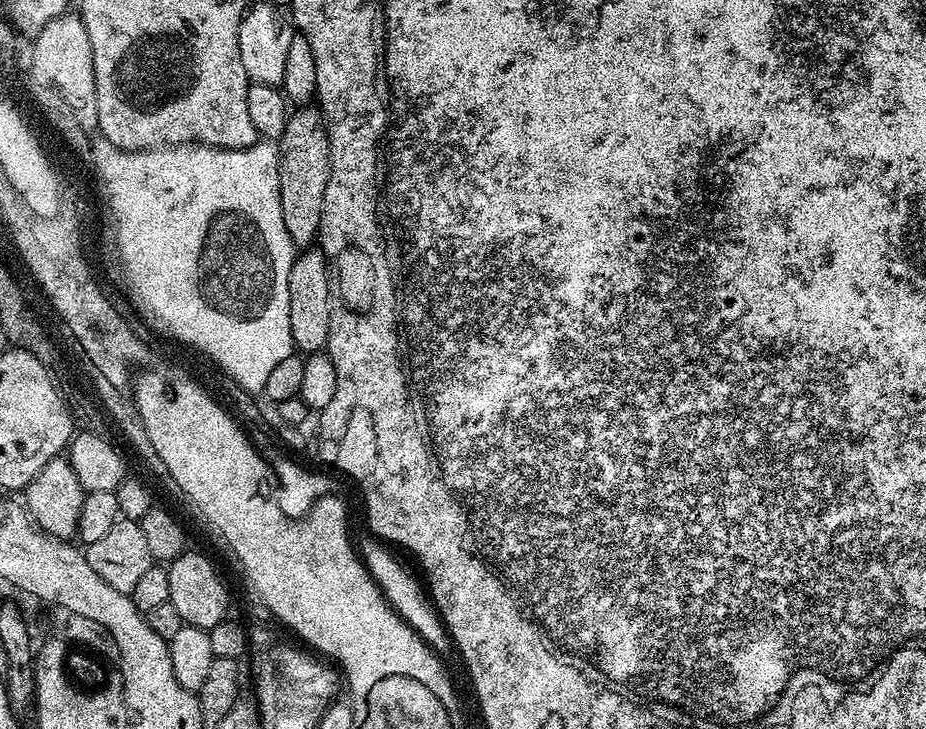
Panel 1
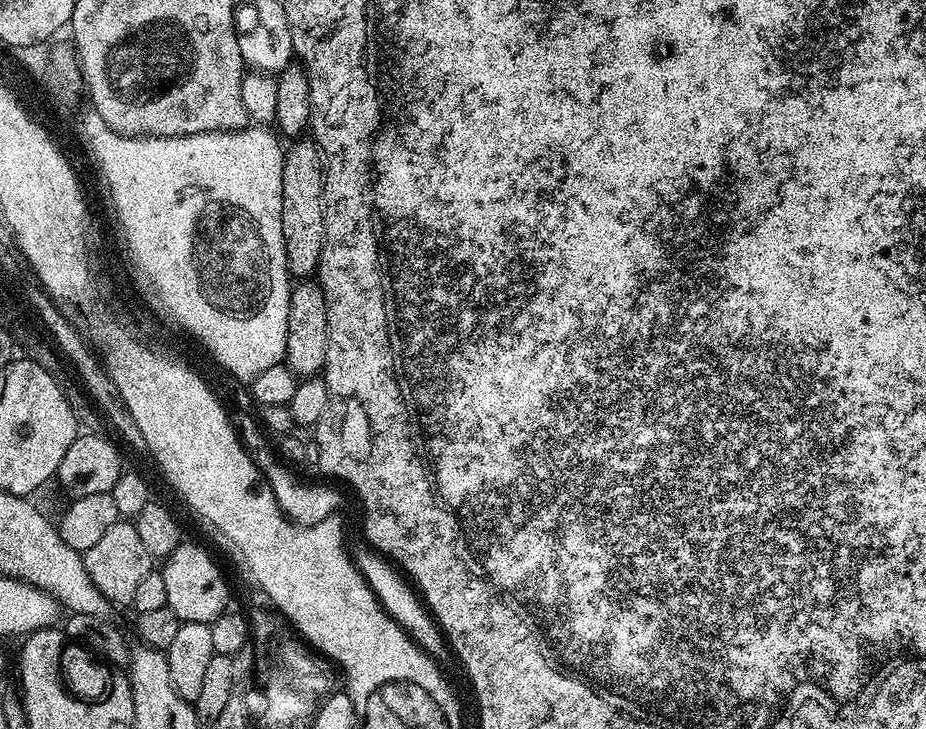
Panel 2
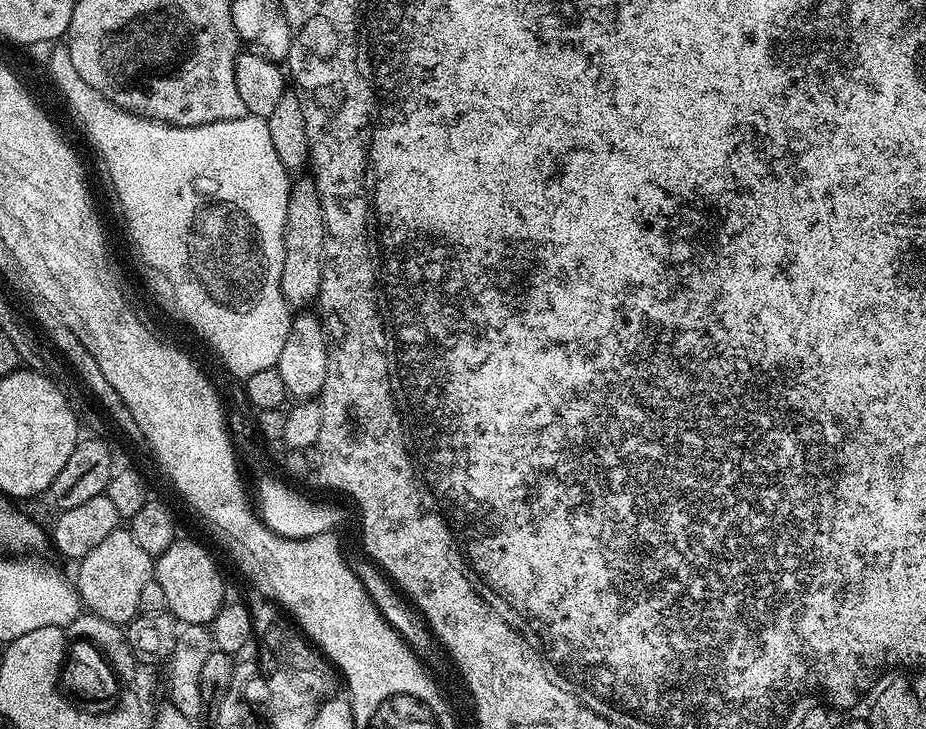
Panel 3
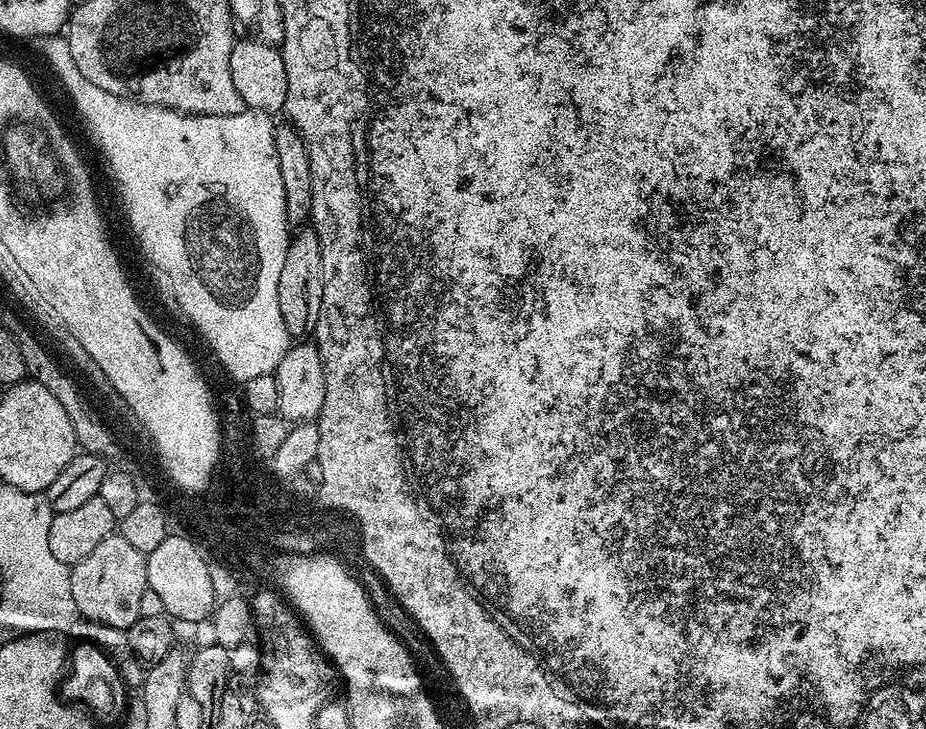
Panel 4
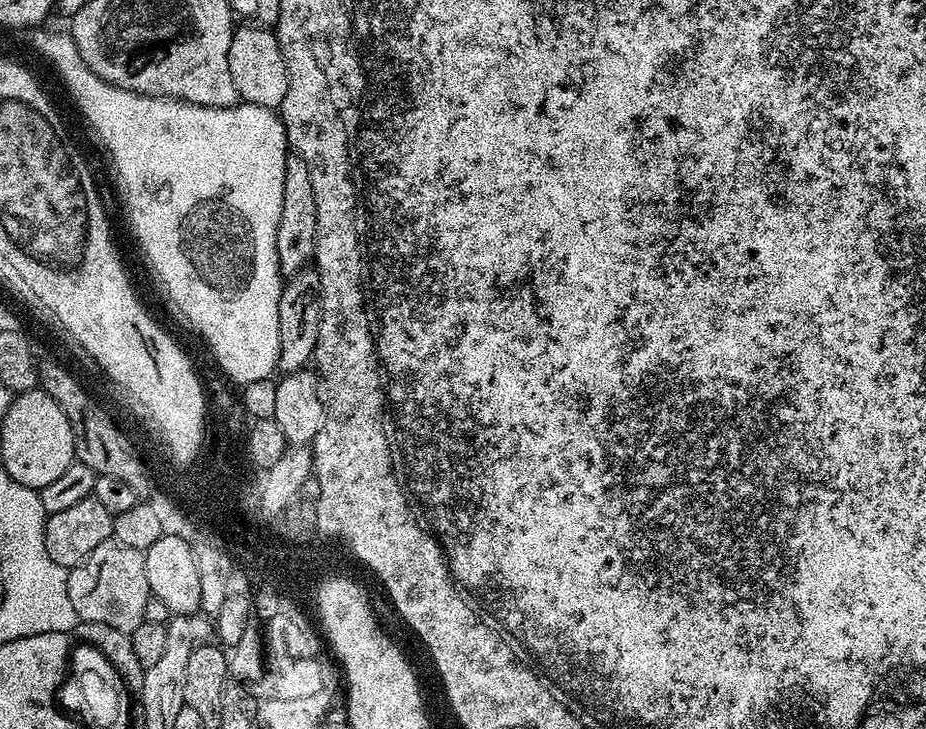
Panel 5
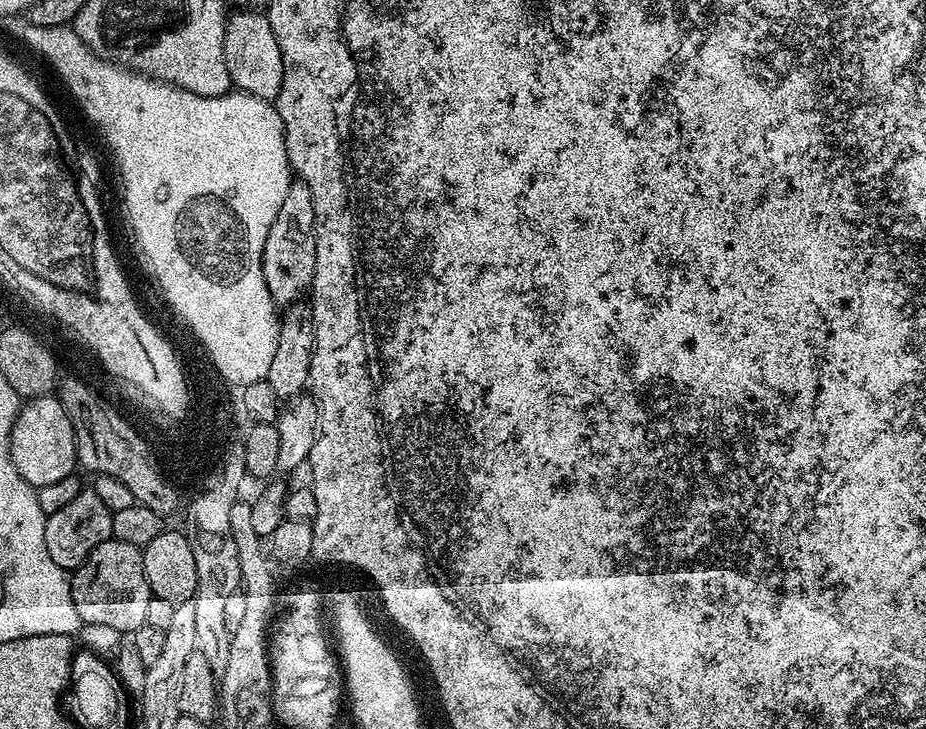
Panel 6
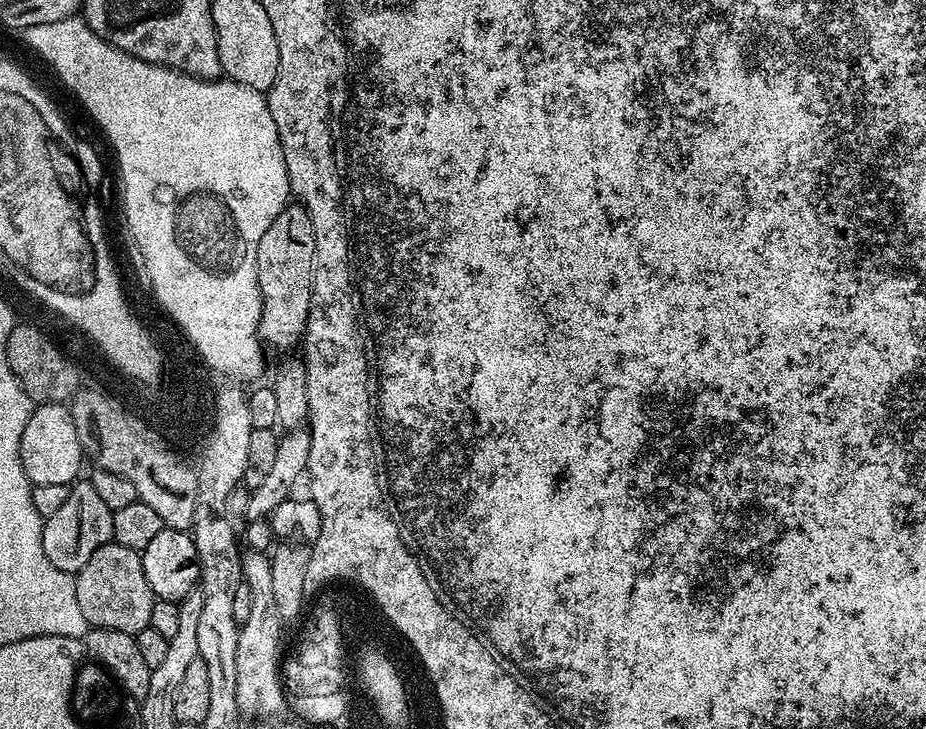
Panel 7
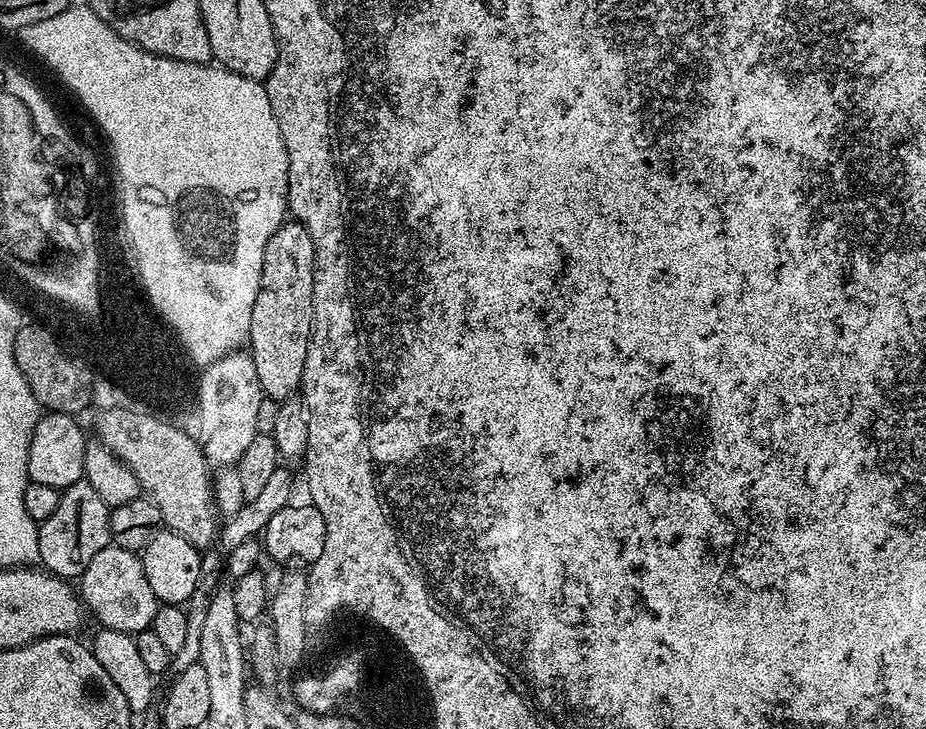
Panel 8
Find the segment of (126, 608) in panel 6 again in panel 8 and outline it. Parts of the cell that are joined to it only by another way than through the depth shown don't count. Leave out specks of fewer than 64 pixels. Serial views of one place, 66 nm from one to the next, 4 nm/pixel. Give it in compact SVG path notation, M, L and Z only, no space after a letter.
M109 546L98 550L90 566L78 578L78 595L83 607L96 615L97 625L110 630L137 633L151 629L152 619L158 607L154 590L146 582L143 559L137 553Z

